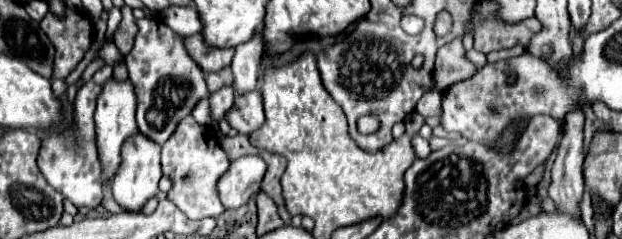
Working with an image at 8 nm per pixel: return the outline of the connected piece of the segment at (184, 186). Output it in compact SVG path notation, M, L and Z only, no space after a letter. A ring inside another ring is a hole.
M188 115L178 123L178 129L172 133L170 141L162 145L162 171L168 179L172 179L168 199L176 203L176 207L190 219L220 217L224 211L216 193L216 183L228 169L230 161L218 141L208 139L204 133L204 127L198 125L192 115Z

